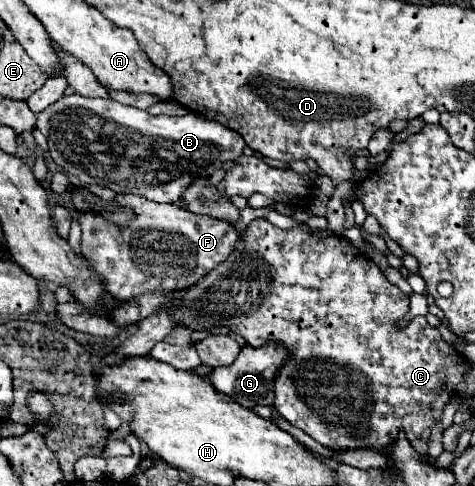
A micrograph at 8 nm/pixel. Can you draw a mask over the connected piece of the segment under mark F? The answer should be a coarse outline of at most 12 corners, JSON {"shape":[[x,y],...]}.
{"shape":[[137,195],[125,229],[79,217],[81,253],[125,301],[189,289],[239,241],[227,221]]}

